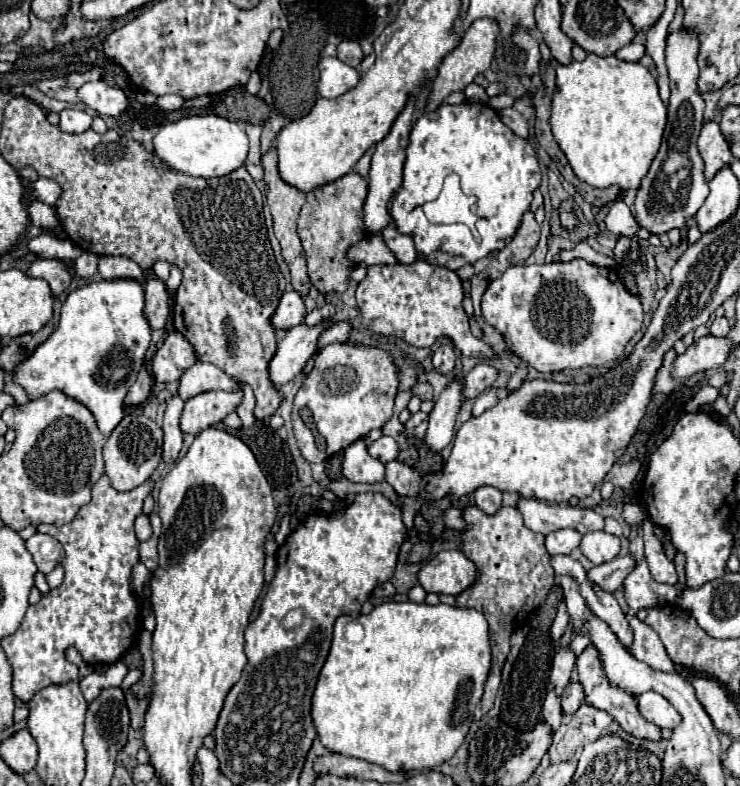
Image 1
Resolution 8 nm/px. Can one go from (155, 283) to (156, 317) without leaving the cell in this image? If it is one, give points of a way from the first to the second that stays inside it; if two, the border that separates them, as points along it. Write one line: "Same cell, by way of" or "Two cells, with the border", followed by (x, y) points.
Same cell, by way of (162, 310)

